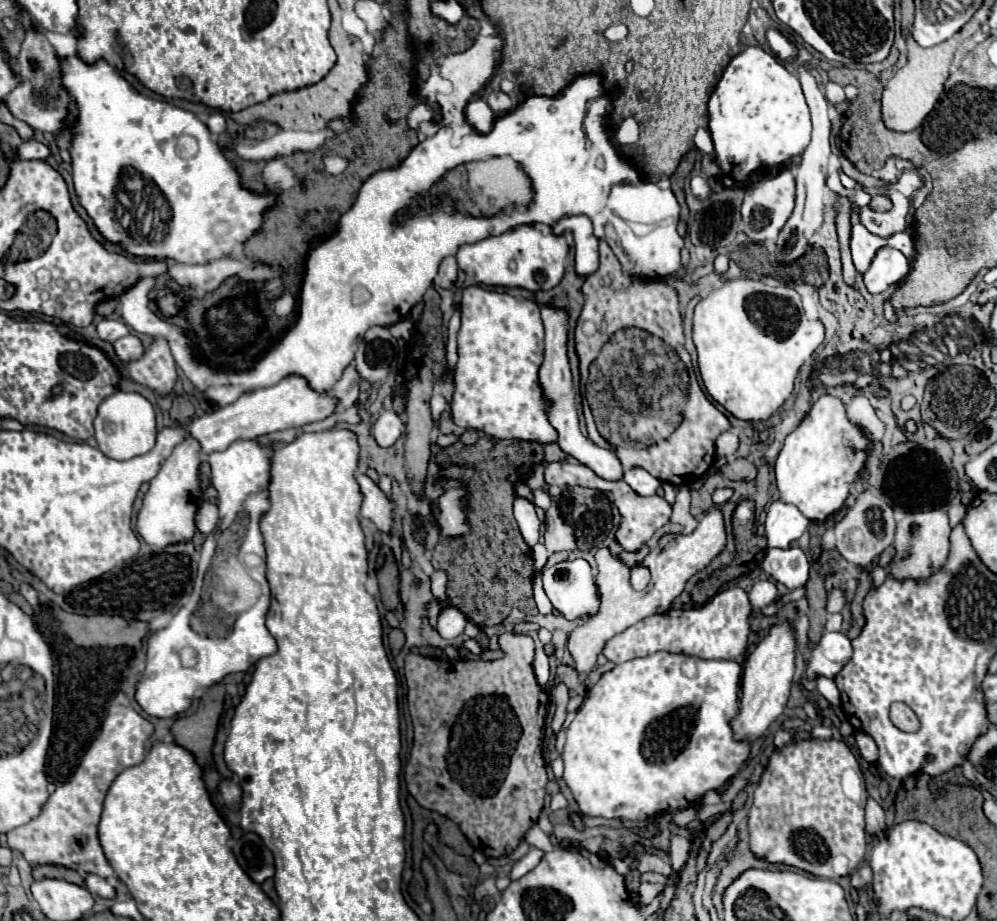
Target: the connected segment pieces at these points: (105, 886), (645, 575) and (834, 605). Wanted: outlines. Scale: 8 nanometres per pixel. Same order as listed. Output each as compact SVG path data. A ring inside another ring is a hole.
M88 874L88 876L86 876L86 888L88 888L92 894L100 896L100 898L108 898L108 900L116 898L116 888L110 886L104 878L100 878L100 876L96 876L96 874Z
M632 568L632 586L636 590L644 590L650 582L650 572L646 568Z
M832 588L828 590L828 612L842 612L846 606L846 592L844 588Z

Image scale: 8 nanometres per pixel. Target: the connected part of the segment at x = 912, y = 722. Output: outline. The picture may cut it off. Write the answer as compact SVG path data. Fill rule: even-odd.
M894 702L890 706L890 720L902 732L914 732L920 726L920 722L918 722L916 714L910 710L910 706L906 706L902 702Z

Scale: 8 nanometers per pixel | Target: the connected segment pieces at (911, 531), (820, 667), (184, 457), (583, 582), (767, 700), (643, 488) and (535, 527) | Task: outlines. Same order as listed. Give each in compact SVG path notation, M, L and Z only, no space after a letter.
M926 510L926 512L910 512L906 518L902 518L896 526L896 538L894 538L894 556L888 564L888 574L898 580L916 580L924 582L932 574L944 568L950 552L950 520L944 510Z
M826 632L820 638L818 646L810 650L806 676L808 678L816 678L816 676L834 678L850 662L852 652L854 648L846 632Z
M186 436L174 448L174 452L164 460L160 472L150 480L150 488L144 496L144 502L136 520L136 530L146 544L166 548L170 544L190 542L194 538L196 534L194 514L198 510L198 504L202 502L200 480L198 480L200 462L202 462L202 450L198 440L194 440L192 436Z
M584 558L564 560L564 562L548 568L542 574L542 582L544 582L544 592L550 598L554 610L558 610L564 618L576 620L576 618L588 618L588 616L598 614L600 592L598 592L598 584L594 580L594 572Z
M778 620L776 624L770 626L766 636L760 640L760 644L754 648L754 652L748 656L744 664L740 714L738 718L732 720L736 738L748 738L750 742L756 740L782 714L794 680L794 662L796 662L796 628L788 620Z
M630 468L624 470L624 478L622 478L634 492L638 492L640 496L652 496L656 494L656 488L660 486L660 480L654 478L652 474L648 474L644 468Z
M522 496L516 498L516 522L520 526L520 532L526 540L526 544L534 546L540 536L540 520L538 520L534 502L530 502L528 498L522 498Z

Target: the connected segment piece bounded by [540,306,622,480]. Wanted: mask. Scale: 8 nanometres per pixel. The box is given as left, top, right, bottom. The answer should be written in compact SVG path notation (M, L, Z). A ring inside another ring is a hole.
M540 306L544 328L546 328L546 352L544 362L540 370L540 382L546 390L546 398L550 398L550 422L558 430L558 446L584 466L592 468L598 476L604 480L620 480L622 478L622 464L618 462L614 450L604 450L596 446L590 438L582 436L578 426L578 416L574 410L574 394L572 394L572 374L570 374L570 362L568 362L568 312L566 308L554 308L554 306Z

